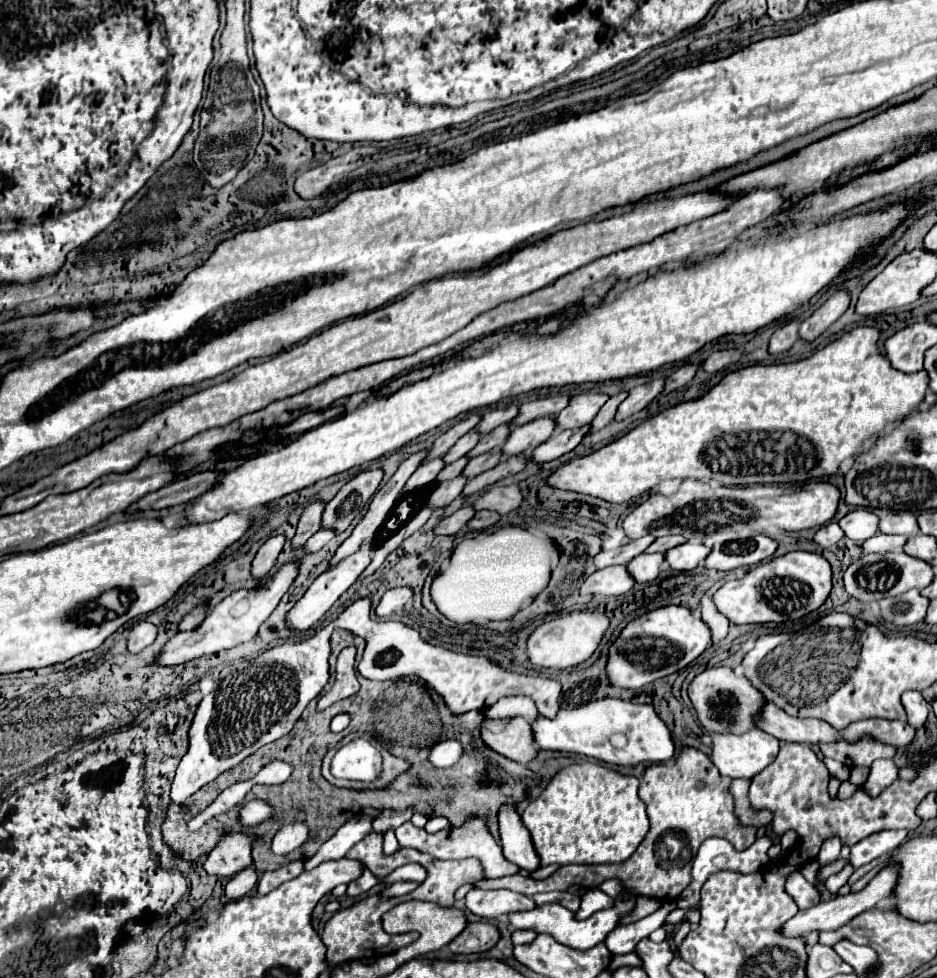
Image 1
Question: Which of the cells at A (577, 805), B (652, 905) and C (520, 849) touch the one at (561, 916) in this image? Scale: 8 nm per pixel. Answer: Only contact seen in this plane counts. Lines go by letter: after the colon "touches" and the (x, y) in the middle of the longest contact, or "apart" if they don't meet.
A: apart
B: touches (627, 912)
C: apart

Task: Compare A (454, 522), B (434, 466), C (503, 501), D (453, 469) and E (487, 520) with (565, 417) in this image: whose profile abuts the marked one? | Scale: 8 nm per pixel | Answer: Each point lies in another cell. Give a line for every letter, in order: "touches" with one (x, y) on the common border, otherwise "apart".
A: apart
B: apart
C: apart
D: apart
E: apart

